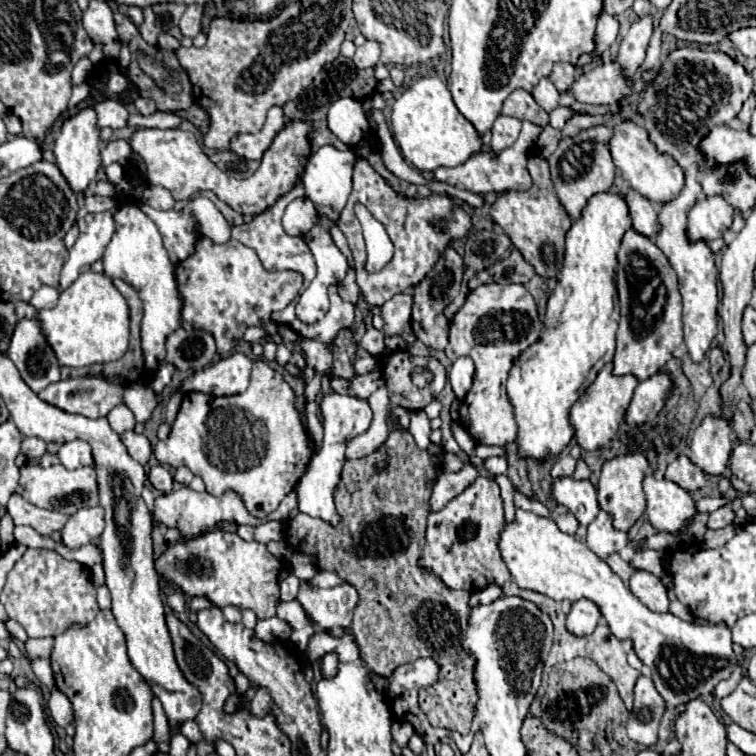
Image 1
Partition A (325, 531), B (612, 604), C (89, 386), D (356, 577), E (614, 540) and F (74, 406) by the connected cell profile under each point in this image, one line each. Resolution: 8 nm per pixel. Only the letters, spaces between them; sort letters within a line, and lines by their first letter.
A D
B
C F
E

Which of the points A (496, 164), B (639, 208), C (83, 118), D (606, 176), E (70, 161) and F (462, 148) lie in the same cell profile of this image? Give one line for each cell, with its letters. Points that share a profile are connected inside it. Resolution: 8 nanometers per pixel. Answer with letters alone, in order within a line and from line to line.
A
B
C E
D
F

